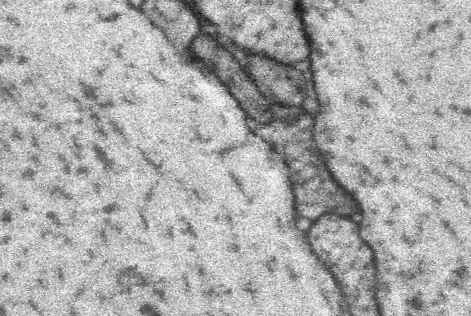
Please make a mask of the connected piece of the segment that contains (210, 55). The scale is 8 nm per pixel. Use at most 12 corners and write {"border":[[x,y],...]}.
{"border":[[200,32],[189,51],[230,88],[247,116],[272,110],[244,68],[217,38]]}

